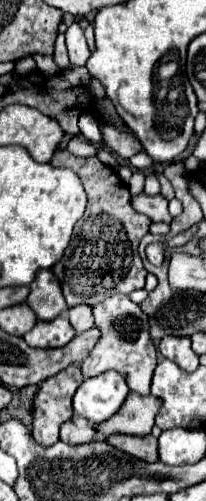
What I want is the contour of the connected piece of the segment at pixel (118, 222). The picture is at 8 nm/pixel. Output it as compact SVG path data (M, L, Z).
M57 150L51 158L51 164L77 172L89 198L87 210L75 224L71 242L63 258L53 266L67 304L93 306L103 302L107 296L113 296L115 292L131 294L133 290L143 288L147 270L141 264L137 246L139 240L149 232L151 220L131 208L131 194L127 190L127 184L99 158L77 158L69 150Z

